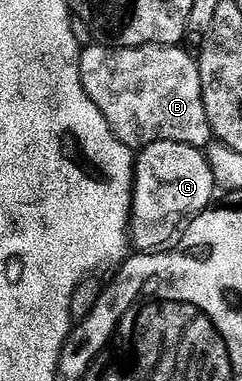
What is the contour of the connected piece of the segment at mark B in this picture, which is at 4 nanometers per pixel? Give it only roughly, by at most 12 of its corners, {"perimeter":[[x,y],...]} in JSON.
{"perimeter":[[80,54],[86,95],[129,149],[213,140],[195,56]]}

